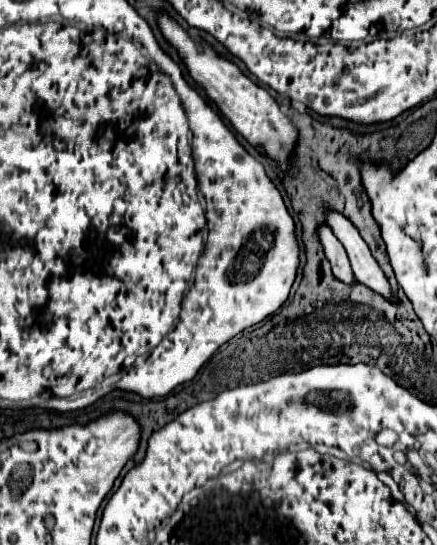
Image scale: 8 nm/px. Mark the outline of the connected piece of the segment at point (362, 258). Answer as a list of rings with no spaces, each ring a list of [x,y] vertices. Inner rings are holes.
[[[325,209],[325,221],[335,233],[335,237],[343,243],[355,279],[393,301],[393,293],[389,289],[387,277],[379,269],[377,261],[373,259],[367,243],[361,239],[355,225],[335,209]]]

